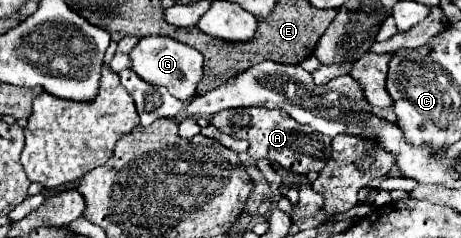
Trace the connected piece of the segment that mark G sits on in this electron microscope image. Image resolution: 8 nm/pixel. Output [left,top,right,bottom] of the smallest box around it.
[130,37,202,101]

